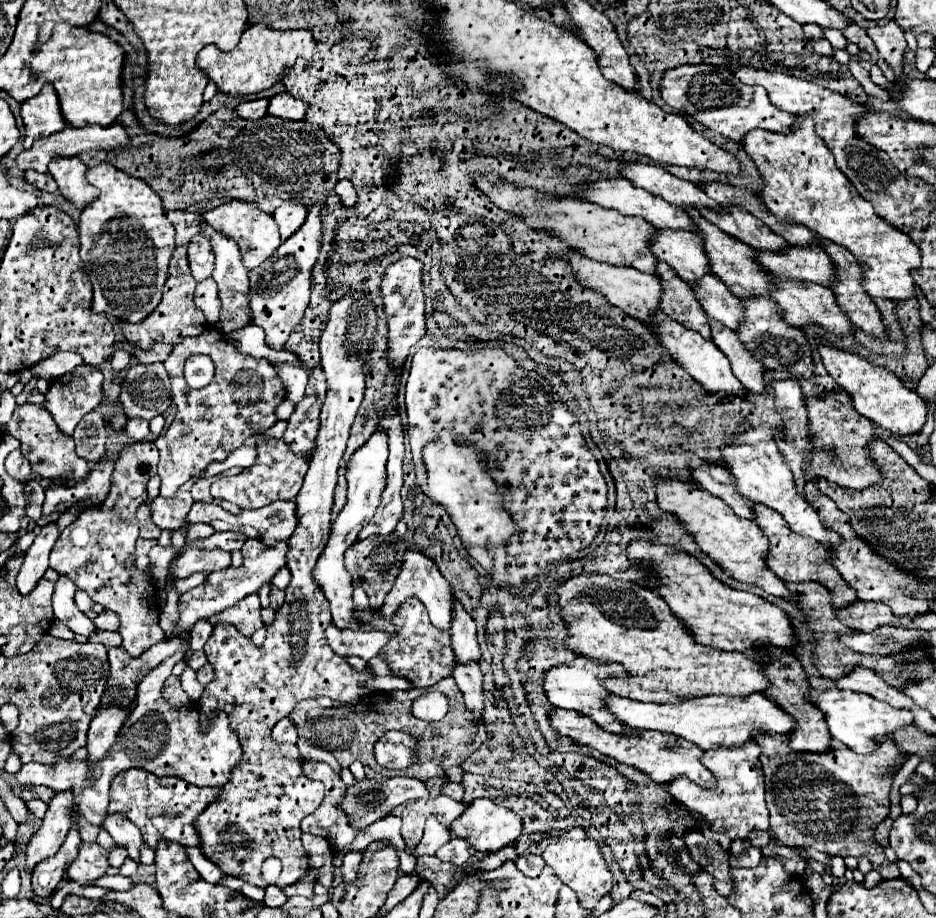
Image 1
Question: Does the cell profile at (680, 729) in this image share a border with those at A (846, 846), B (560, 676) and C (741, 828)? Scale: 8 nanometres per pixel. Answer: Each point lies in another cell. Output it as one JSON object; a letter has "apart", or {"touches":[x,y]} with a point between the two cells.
{"A":{"touches":[772,732]},"B":{"touches":[613,714]},"C":{"touches":[728,747]}}

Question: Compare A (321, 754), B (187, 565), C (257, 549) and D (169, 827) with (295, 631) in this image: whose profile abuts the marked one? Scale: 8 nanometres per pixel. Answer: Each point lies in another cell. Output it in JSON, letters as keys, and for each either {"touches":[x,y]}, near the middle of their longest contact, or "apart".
{"A":{"touches":[299,752]},"B":"apart","C":{"touches":[286,553]},"D":{"touches":[201,814]}}

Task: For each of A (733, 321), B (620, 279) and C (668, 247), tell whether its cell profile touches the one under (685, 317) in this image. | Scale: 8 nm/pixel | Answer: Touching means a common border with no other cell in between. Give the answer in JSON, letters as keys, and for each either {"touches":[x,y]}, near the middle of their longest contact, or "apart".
{"A":{"touches":[697,300]},"B":{"touches":[661,289]},"C":{"touches":[673,270]}}

